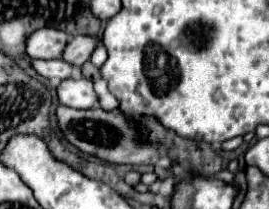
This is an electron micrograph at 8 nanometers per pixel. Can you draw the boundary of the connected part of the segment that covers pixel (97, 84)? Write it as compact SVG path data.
M94 81L94 89L98 93L98 105L106 111L114 111L120 107L120 103L116 101L116 97L112 97L112 93L108 93L108 87L104 85L104 81Z

